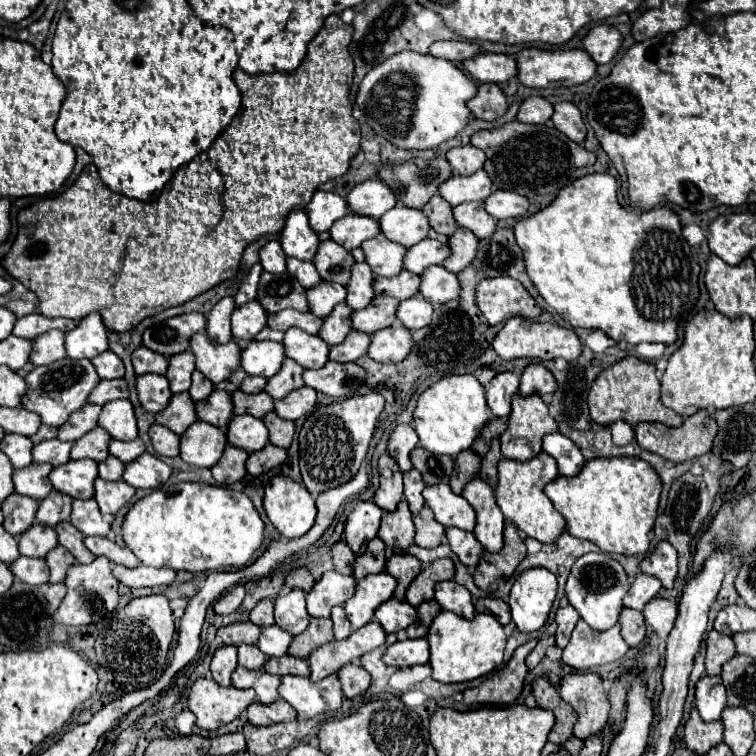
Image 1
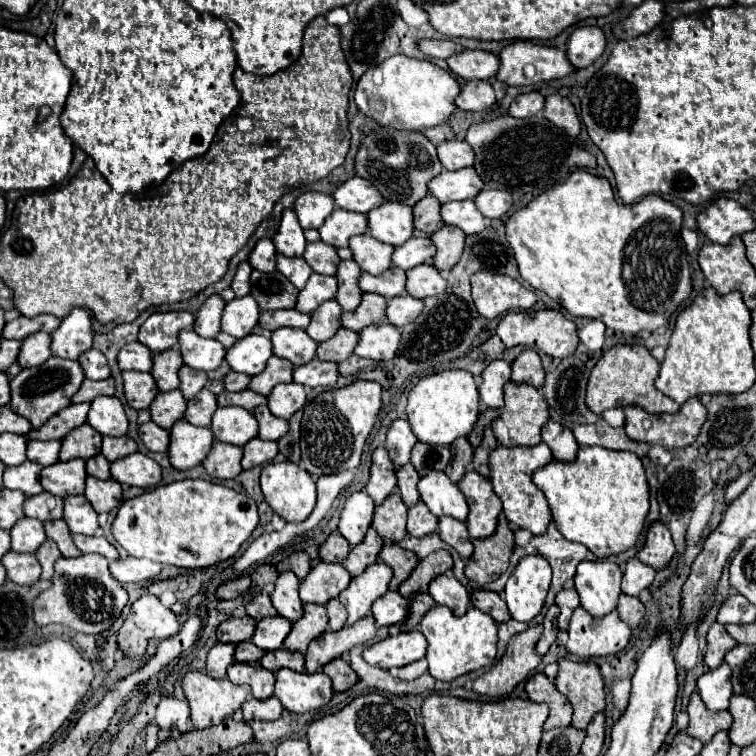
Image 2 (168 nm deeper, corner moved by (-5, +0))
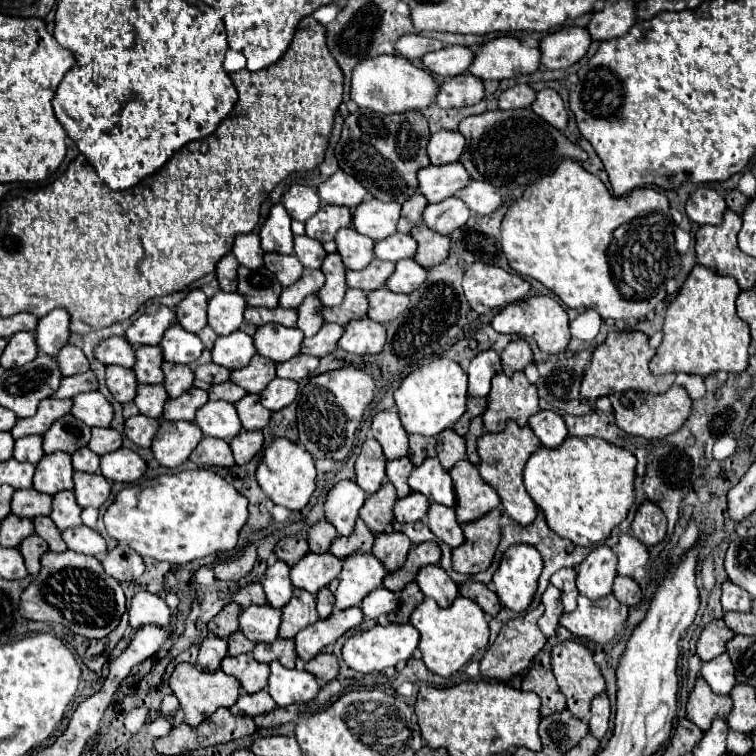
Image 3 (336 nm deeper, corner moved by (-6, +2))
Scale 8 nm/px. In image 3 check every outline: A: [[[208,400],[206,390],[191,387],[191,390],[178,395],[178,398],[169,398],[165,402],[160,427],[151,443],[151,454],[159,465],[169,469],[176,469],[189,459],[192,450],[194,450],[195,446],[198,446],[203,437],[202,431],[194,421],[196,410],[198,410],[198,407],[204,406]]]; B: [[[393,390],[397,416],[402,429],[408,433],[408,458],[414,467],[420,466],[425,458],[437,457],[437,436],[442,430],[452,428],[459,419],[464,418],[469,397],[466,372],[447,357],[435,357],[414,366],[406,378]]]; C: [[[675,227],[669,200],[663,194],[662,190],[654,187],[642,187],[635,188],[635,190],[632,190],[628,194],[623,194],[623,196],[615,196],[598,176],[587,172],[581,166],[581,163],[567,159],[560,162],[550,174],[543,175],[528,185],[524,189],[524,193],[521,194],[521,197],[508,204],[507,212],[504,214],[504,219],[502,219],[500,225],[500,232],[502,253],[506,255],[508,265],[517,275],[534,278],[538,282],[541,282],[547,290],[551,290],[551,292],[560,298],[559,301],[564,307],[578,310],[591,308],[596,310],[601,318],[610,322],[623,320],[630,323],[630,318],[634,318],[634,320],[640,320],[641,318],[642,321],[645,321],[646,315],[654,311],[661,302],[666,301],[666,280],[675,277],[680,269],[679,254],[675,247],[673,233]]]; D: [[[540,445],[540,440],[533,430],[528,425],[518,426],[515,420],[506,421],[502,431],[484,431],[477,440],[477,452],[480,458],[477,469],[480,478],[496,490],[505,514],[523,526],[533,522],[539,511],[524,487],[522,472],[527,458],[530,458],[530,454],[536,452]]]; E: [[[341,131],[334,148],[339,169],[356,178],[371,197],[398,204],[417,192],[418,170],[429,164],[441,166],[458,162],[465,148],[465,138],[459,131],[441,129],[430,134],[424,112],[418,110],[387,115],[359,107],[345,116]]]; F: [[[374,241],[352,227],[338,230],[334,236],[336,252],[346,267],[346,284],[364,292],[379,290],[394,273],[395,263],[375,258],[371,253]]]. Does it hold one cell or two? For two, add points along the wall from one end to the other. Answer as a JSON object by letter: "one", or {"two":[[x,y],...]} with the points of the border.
{"A":{"two":[[161,419],[177,420],[193,421]]},"B":{"two":[[408,434],[417,433],[436,437]]},"C":"one","D":"one","E":{"two":[[431,134],[426,146],[427,158],[430,163]]},"F":{"two":[[374,258],[360,269],[347,269]]}}

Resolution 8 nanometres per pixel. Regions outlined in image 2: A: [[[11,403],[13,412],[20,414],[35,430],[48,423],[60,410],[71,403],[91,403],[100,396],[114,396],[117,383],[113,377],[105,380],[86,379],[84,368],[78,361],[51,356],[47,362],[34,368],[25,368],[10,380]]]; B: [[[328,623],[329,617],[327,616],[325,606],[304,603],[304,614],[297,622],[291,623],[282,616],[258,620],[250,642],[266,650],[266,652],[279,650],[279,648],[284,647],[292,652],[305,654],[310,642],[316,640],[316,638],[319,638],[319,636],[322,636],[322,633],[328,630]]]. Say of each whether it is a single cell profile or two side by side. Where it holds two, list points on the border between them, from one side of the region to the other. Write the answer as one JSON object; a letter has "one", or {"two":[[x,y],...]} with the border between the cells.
{"A":{"two":[[86,379],[72,396],[72,402]]},"B":{"two":[[292,623],[282,643],[283,646]]}}

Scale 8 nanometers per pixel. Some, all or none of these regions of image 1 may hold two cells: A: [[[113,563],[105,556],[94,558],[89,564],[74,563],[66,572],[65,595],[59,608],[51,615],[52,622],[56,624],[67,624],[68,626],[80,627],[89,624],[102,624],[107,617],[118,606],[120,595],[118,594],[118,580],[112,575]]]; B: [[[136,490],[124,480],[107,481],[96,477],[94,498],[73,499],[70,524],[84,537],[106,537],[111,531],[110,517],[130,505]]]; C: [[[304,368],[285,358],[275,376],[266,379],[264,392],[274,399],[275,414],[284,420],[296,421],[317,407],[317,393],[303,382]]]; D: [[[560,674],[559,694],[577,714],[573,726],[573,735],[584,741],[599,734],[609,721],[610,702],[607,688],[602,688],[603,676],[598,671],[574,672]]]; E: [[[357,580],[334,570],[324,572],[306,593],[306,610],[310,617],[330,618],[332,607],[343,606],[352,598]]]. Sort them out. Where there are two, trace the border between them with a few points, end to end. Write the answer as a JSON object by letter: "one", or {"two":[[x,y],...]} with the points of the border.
{"A":"one","B":{"two":[[94,498],[99,510],[109,518]]},"C":{"two":[[305,385],[292,389],[282,397],[274,399]]},"D":"one","E":"one"}

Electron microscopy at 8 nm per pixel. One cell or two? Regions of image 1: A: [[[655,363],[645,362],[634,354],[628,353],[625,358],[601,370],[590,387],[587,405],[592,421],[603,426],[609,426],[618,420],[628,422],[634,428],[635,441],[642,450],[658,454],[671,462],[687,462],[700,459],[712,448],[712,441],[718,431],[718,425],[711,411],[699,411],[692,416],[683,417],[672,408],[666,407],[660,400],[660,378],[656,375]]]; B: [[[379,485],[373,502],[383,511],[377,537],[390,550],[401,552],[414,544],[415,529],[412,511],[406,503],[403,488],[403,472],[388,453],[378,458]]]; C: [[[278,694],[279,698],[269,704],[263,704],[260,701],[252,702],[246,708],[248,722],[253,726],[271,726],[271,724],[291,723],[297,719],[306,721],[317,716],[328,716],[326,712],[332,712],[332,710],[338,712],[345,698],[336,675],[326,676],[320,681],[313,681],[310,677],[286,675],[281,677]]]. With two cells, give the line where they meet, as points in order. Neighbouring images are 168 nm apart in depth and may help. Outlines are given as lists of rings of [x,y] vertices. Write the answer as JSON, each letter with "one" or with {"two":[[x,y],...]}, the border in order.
{"A":{"two":[[684,418],[676,426],[667,425],[659,421],[640,421],[633,426]]},"B":{"two":[[403,499],[398,503],[394,511],[383,513]]},"C":{"two":[[279,697],[295,711],[297,718]]}}

